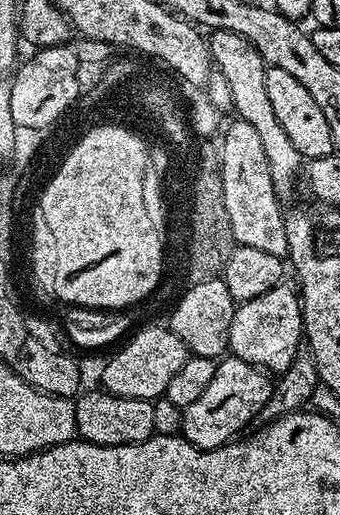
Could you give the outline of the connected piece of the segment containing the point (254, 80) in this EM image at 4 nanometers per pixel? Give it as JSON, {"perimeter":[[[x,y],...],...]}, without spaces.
{"perimeter":[[[214,31],[209,36],[210,56],[213,66],[228,83],[234,102],[233,110],[237,118],[248,121],[256,129],[264,144],[264,154],[268,157],[268,173],[272,173],[272,185],[280,197],[294,187],[294,178],[299,178],[304,167],[304,160],[296,145],[288,141],[284,129],[280,129],[280,121],[276,121],[276,113],[272,113],[272,105],[268,101],[268,89],[266,88],[266,62],[260,57],[260,53],[240,33],[231,31]]]}

